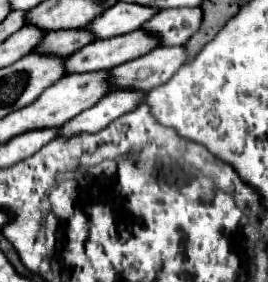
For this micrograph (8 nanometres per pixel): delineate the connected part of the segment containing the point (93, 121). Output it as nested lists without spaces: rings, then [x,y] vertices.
[[[112,91],[108,95],[104,95],[100,99],[100,103],[96,103],[94,107],[90,107],[88,111],[82,111],[80,115],[76,115],[74,119],[70,119],[68,123],[64,123],[60,127],[58,137],[62,139],[70,139],[82,133],[98,133],[100,129],[104,129],[106,125],[110,125],[114,119],[118,119],[120,115],[136,109],[144,99],[144,91]]]

